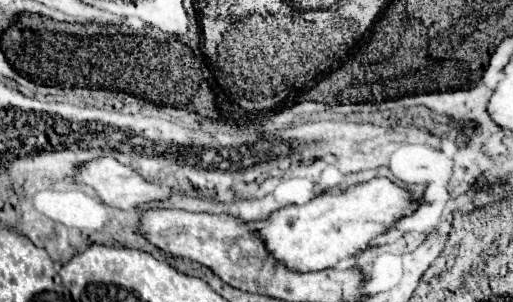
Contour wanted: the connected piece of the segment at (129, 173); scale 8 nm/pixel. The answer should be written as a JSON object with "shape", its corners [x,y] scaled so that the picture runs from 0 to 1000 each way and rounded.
{"shape":[[[195,523],[195,530],[175,530],[168,536],[168,550],[152,570],[148,583],[152,603],[164,603],[172,616],[179,616],[191,649],[218,689],[238,689],[238,695],[253,695],[253,689],[265,689],[265,682],[285,682],[292,669],[316,669],[324,656],[331,656],[343,629],[331,623],[331,616],[320,616],[320,609],[300,609],[300,603],[288,603],[281,596],[261,556],[246,550],[246,543],[234,543],[230,530],[222,523]]]}

